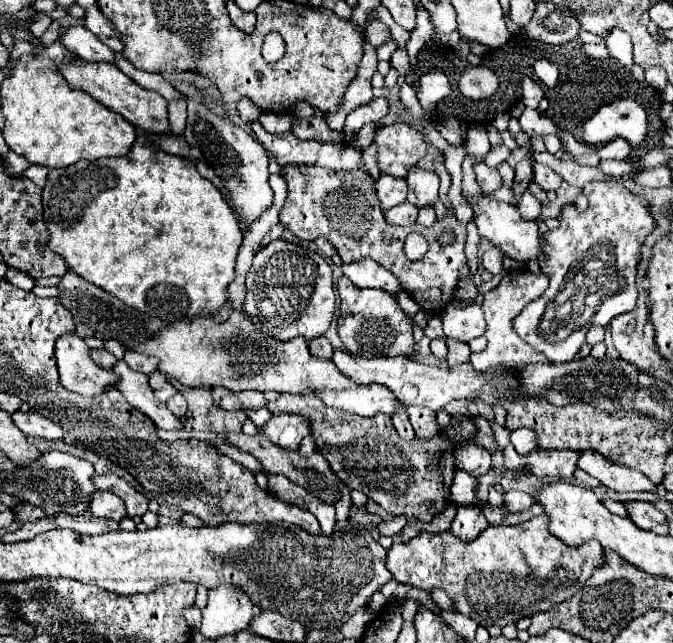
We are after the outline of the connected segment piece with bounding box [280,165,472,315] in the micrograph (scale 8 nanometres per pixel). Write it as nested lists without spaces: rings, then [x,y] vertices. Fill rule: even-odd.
[[[300,165],[284,167],[282,175],[288,181],[288,199],[284,203],[284,209],[280,211],[280,223],[284,223],[294,235],[304,241],[312,241],[320,235],[330,239],[344,263],[358,261],[360,257],[374,259],[400,281],[402,289],[420,305],[422,311],[428,311],[430,315],[438,315],[440,311],[444,311],[448,307],[446,303],[454,297],[456,285],[472,275],[464,255],[466,225],[460,223],[450,211],[446,211],[442,219],[436,219],[432,227],[422,227],[418,223],[410,227],[398,227],[386,223],[376,197],[374,181],[362,169],[328,171],[320,167]],[[444,229],[454,229],[454,245],[438,245],[438,235]],[[414,231],[428,241],[428,251],[418,261],[410,261],[404,255],[404,241]]]

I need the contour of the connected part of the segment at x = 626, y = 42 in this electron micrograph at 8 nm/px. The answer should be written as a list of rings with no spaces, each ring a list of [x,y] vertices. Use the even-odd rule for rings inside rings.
[[[612,29],[610,35],[606,37],[606,47],[614,59],[618,59],[622,65],[632,65],[632,41],[630,35],[624,33],[622,29]]]

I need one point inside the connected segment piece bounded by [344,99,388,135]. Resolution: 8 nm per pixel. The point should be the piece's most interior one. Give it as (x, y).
(375, 110)

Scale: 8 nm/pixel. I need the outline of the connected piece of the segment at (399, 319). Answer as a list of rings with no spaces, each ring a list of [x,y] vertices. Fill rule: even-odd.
[[[348,277],[338,281],[340,293],[340,319],[338,319],[338,335],[344,345],[376,345],[376,355],[412,355],[414,337],[412,337],[412,317],[408,317],[396,303],[396,299],[382,289],[360,289],[352,285]],[[380,329],[380,335],[374,337],[374,331]]]

